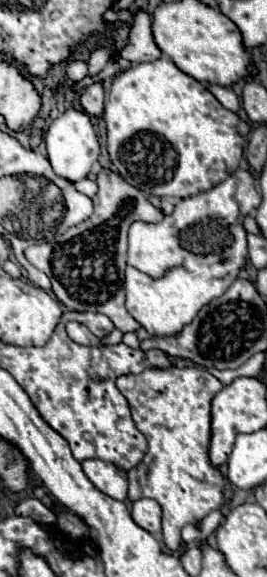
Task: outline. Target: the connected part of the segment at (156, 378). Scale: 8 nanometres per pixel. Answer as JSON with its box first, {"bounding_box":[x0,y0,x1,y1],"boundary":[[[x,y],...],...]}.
{"bounding_box":[116,367,224,553],"boundary":[[[170,367],[170,369],[146,369],[140,375],[120,375],[116,379],[116,387],[126,397],[132,419],[138,427],[138,431],[148,441],[148,451],[142,457],[142,461],[128,471],[128,499],[138,501],[142,497],[156,499],[162,507],[162,541],[166,551],[178,553],[182,549],[182,537],[180,531],[188,523],[200,523],[210,511],[220,509],[224,499],[224,475],[218,467],[212,465],[208,447],[210,447],[210,433],[212,433],[212,417],[210,417],[210,403],[212,397],[222,389],[222,383],[200,367]]]}

